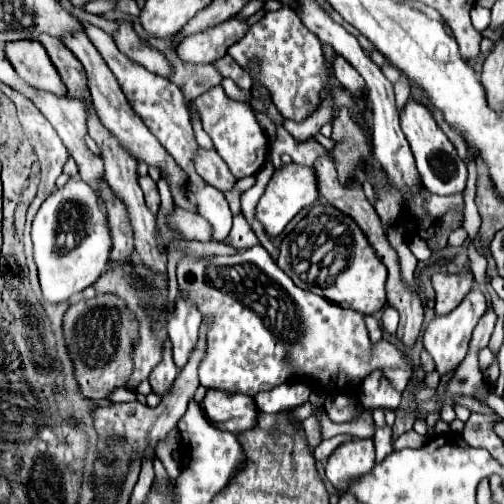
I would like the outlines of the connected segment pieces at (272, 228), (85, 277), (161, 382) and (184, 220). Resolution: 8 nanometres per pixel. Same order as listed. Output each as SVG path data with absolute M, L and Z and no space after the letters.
M283 164L281 168L283 170L275 170L275 174L269 180L269 184L265 188L265 194L261 196L261 200L257 204L257 210L255 210L255 218L263 224L263 230L269 238L277 236L301 208L313 204L319 196L313 168L299 166L299 164Z
M71 178L43 202L33 220L31 238L39 286L45 302L65 302L73 294L79 294L91 286L105 272L111 250L107 214L101 204L97 204L93 190L81 178Z
M165 344L165 356L163 356L161 364L149 376L149 384L151 384L153 392L159 394L159 396L165 396L173 388L177 374L179 372L177 372L173 358L171 358L171 344Z
M175 208L173 216L169 218L169 224L177 228L187 240L199 240L199 242L211 242L213 238L213 228L203 216L193 216L191 212L181 212L181 208Z

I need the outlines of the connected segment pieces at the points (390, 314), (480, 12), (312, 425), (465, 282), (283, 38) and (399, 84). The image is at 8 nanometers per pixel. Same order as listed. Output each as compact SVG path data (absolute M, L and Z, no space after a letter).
M387 306L387 308L383 310L383 316L381 316L383 330L385 330L387 334L395 334L395 330L397 330L397 322L399 322L399 314L397 314L397 310L391 308L391 306Z
M475 6L473 12L471 12L471 22L481 32L481 30L485 30L491 24L491 12L481 8L481 6Z
M307 418L301 422L303 428L305 428L305 436L307 436L307 444L311 450L317 448L317 444L321 442L321 426L319 426L319 420L317 418Z
M433 274L433 288L435 288L435 316L445 316L461 304L465 294L473 286L473 274Z
M283 6L277 12L267 12L257 24L249 28L249 32L239 42L229 48L229 56L243 68L251 58L259 60L259 80L263 86L269 88L273 104L283 118L299 122L317 110L323 84L329 78L321 42L301 24L299 16L291 8Z
M401 76L395 84L393 84L393 90L395 90L395 102L397 102L397 110L403 112L405 108L405 102L409 100L409 80L405 80L405 76Z

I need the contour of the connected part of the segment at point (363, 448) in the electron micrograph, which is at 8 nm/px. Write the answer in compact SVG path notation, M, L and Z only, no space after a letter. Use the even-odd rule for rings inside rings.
M371 438L351 440L333 450L325 464L325 476L333 486L345 488L345 484L349 484L353 476L363 476L371 472L373 464L375 464L373 440Z

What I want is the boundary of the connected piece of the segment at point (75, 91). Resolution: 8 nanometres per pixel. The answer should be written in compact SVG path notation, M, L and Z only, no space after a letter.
M41 34L37 40L47 50L57 72L61 72L67 86L67 96L85 96L85 100L89 100L89 90L85 88L85 70L73 52L59 40L53 40L49 34Z

